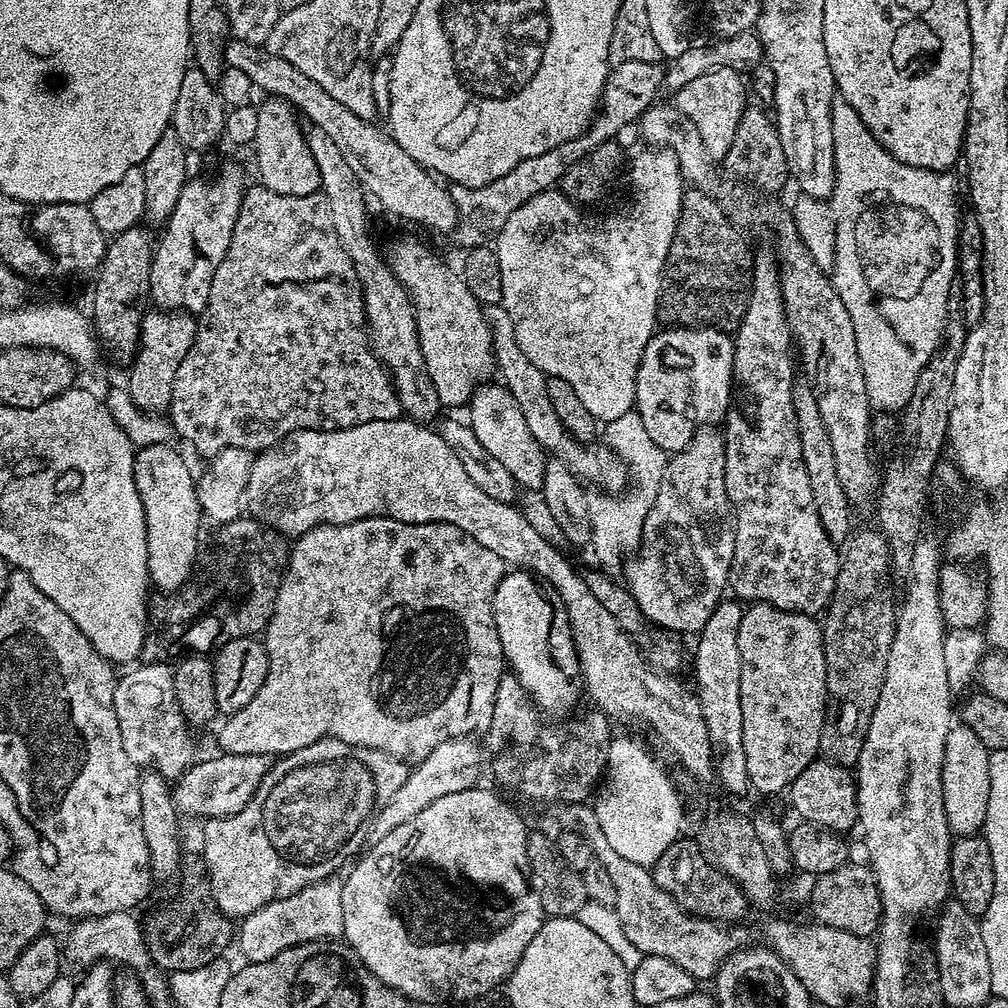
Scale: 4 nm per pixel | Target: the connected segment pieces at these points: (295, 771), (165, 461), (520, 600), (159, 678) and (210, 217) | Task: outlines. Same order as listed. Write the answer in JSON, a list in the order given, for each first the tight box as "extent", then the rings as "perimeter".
[{"extent":[202,740,409,918],"perimeter":[[[319,740],[302,750],[289,752],[279,757],[273,763],[272,769],[264,776],[264,780],[258,786],[256,793],[246,802],[246,806],[242,806],[242,810],[238,810],[229,816],[219,816],[213,820],[203,821],[204,848],[202,847],[202,855],[204,864],[208,868],[210,886],[212,887],[214,902],[218,906],[218,910],[222,910],[222,914],[229,918],[243,918],[254,914],[272,900],[281,900],[287,896],[295,896],[298,890],[302,890],[312,883],[317,883],[319,880],[324,880],[328,877],[335,877],[340,872],[338,871],[339,868],[342,867],[341,869],[343,869],[365,847],[366,826],[371,825],[372,819],[378,814],[378,810],[382,810],[382,806],[386,806],[386,802],[390,802],[390,797],[402,786],[402,782],[406,782],[409,771],[409,765],[405,761],[399,760],[396,756],[391,756],[382,750],[374,750],[366,746],[354,746],[350,742],[342,742],[341,740]]]},{"extent":[134,444,202,594],"perimeter":[[[151,444],[135,451],[134,482],[135,489],[142,501],[146,518],[147,560],[149,581],[166,594],[179,591],[188,581],[187,578],[196,560],[198,550],[198,532],[202,513],[196,492],[196,478],[191,474],[187,462],[176,452],[173,445]]]},{"extent":[492,570,582,714],"perimeter":[[[508,570],[494,594],[492,609],[510,672],[539,709],[548,714],[571,713],[580,700],[580,692],[582,696],[582,677],[566,606],[562,606],[555,588],[532,572]]]},{"extent":[114,664,194,774],"perimeter":[[[144,664],[141,666],[141,668],[136,668],[136,669],[135,668],[136,667],[133,667],[131,670],[128,670],[128,671],[133,670],[133,672],[128,672],[125,674],[125,676],[121,675],[119,679],[117,679],[116,689],[114,690],[114,714],[118,714],[118,730],[122,734],[122,750],[126,750],[126,754],[130,758],[130,762],[134,762],[138,766],[151,766],[153,769],[156,770],[165,770],[164,768],[168,768],[172,764],[172,768],[174,770],[173,773],[179,774],[185,772],[185,770],[192,767],[194,763],[194,755],[192,756],[192,736],[190,733],[188,733],[188,731],[190,731],[190,725],[188,721],[185,720],[184,715],[180,713],[180,707],[178,706],[178,702],[176,701],[176,695],[174,694],[174,682],[172,681],[172,668],[169,667],[169,665],[166,666],[164,664]]]},{"extent":[148,164,246,312],"perimeter":[[[236,164],[222,165],[220,173],[209,180],[192,178],[184,185],[174,214],[163,224],[161,232],[164,233],[158,236],[152,249],[148,295],[157,309],[203,312],[210,298],[214,270],[218,270],[222,258],[226,258],[245,191],[246,184],[240,181],[240,168]]]}]

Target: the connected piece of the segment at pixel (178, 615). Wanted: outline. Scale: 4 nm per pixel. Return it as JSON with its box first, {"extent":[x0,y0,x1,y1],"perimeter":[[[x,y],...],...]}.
{"extent":[150,515,290,658],"perimeter":[[[241,515],[238,520],[231,520],[225,524],[219,525],[218,531],[220,536],[224,539],[224,544],[228,549],[224,552],[224,565],[220,568],[220,580],[212,580],[208,585],[205,586],[201,592],[195,592],[191,586],[185,587],[179,594],[172,594],[167,597],[168,604],[155,605],[154,611],[150,616],[150,624],[156,632],[161,636],[162,639],[168,640],[164,644],[166,651],[172,655],[172,658],[179,657],[181,653],[185,652],[188,654],[208,654],[213,650],[218,650],[226,642],[230,642],[234,638],[242,638],[243,636],[255,637],[257,634],[263,633],[264,629],[267,628],[270,618],[272,617],[272,611],[274,610],[274,602],[278,598],[278,590],[282,586],[282,578],[284,577],[284,571],[288,569],[288,554],[290,551],[289,541],[285,536],[278,530],[274,530],[270,526],[266,526],[261,520],[253,520],[251,515]]]}

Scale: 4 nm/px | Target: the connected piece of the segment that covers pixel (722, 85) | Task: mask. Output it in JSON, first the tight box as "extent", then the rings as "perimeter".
{"extent":[674,68,746,161],"perimeter":[[[715,68],[696,76],[694,82],[682,86],[682,90],[675,93],[674,106],[686,118],[690,118],[690,122],[694,122],[709,161],[723,161],[726,150],[730,150],[734,130],[738,130],[738,118],[742,118],[746,107],[744,80],[745,77],[732,68]]]}

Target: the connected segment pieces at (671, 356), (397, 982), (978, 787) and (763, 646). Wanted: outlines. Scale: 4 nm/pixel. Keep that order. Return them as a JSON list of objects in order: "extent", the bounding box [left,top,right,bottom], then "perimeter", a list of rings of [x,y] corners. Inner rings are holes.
[{"extent":[634,326,734,454],"perimeter":[[[668,326],[652,333],[638,366],[634,411],[642,418],[646,434],[665,454],[684,451],[698,428],[727,417],[732,388],[734,392],[732,342],[729,333],[707,326]]]},{"extent":[342,786,546,1004],"perimeter":[[[475,786],[456,794],[447,794],[444,798],[438,798],[438,802],[430,802],[430,806],[422,810],[422,814],[410,818],[410,822],[402,822],[402,826],[394,826],[394,830],[390,830],[386,838],[375,841],[371,845],[373,848],[369,847],[347,869],[348,877],[344,876],[342,880],[343,939],[381,982],[415,1003],[417,1000],[420,1004],[452,1004],[455,1000],[476,1000],[479,996],[494,991],[496,987],[497,991],[507,981],[526,946],[530,946],[534,934],[538,934],[546,919],[542,902],[538,902],[538,894],[532,889],[528,870],[529,825],[524,825],[523,818],[502,797],[495,796],[490,789],[482,787]]]},{"extent":[942,725,990,836],"perimeter":[[[953,725],[947,734],[942,764],[943,810],[953,835],[970,836],[983,829],[990,794],[989,758],[990,750],[969,727]]]},{"extent":[738,603,828,794],"perimeter":[[[749,603],[738,626],[738,658],[742,658],[742,744],[749,787],[764,794],[783,793],[819,755],[824,710],[828,703],[821,621],[801,612],[787,612],[769,604]]]}]

